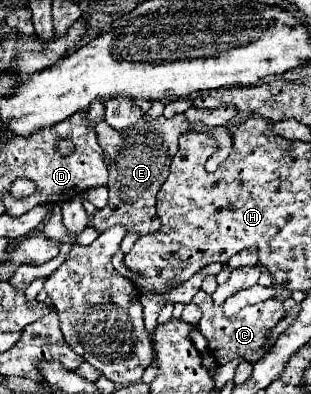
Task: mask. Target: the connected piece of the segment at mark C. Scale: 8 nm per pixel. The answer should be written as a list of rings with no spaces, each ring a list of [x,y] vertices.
[[[267,300],[267,302],[253,304],[253,306],[245,306],[233,316],[225,316],[225,312],[219,306],[213,306],[211,302],[209,306],[201,308],[201,312],[203,316],[197,326],[203,332],[203,336],[209,340],[209,350],[213,352],[219,364],[225,364],[237,356],[245,358],[251,364],[261,360],[263,350],[267,348],[267,332],[271,332],[287,314],[285,306],[279,300]]]

